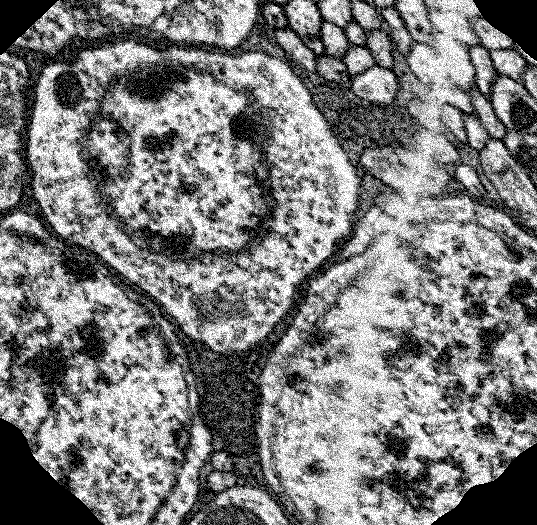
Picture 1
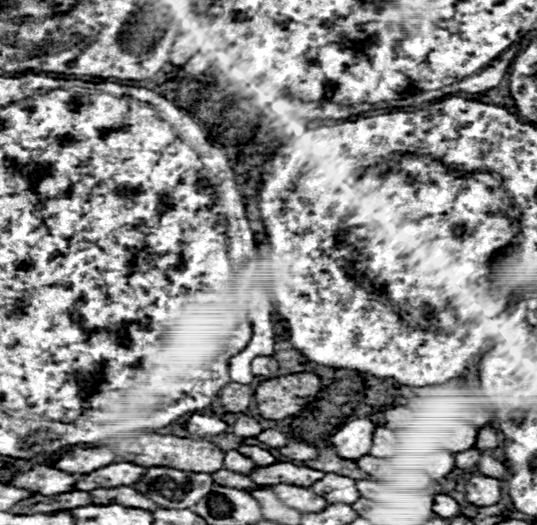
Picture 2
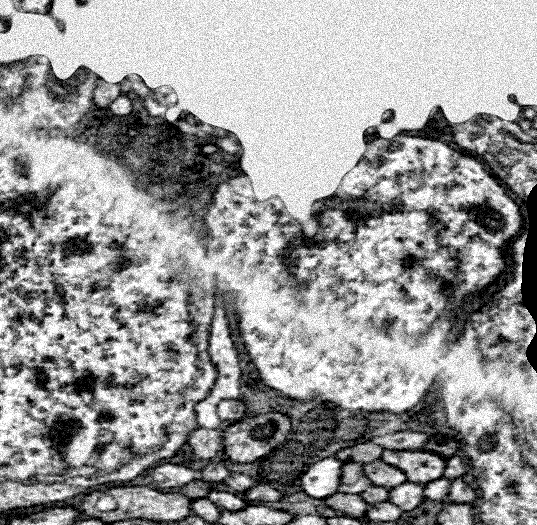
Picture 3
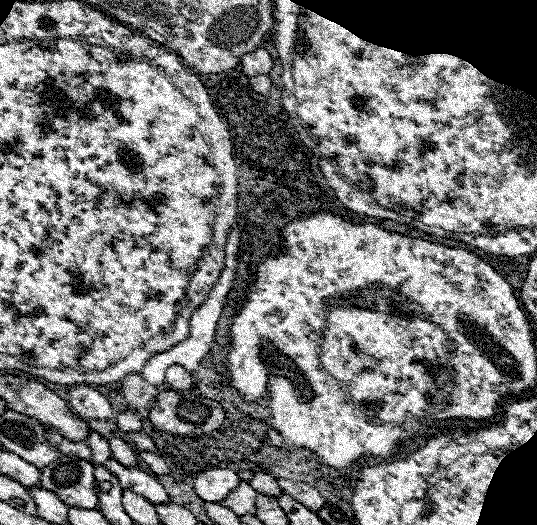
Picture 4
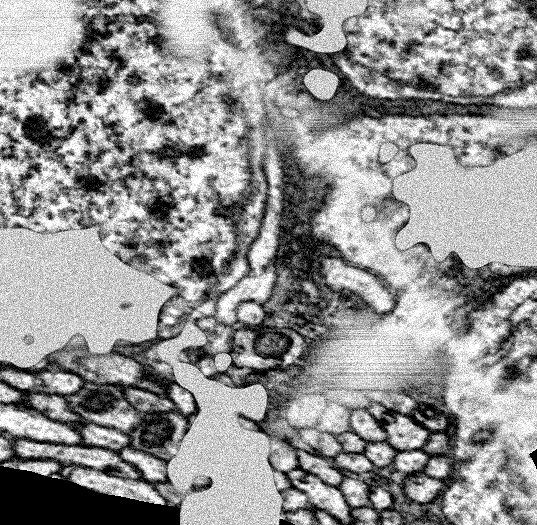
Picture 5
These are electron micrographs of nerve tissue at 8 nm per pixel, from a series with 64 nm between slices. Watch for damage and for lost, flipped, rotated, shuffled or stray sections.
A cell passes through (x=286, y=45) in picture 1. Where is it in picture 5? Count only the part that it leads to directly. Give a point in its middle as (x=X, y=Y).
(x=393, y=402)

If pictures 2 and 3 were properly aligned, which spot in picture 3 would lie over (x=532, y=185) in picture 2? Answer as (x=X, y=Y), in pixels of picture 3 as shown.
(x=476, y=212)

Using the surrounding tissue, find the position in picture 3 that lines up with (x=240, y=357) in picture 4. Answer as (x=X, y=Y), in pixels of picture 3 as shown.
(x=270, y=358)

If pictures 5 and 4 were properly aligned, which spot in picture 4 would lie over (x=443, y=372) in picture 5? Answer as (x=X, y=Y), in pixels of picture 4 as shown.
(x=351, y=476)

